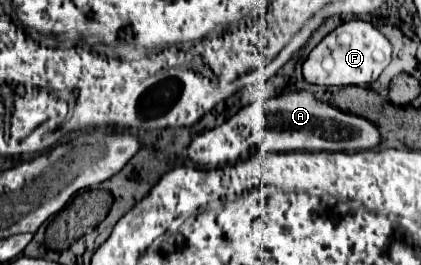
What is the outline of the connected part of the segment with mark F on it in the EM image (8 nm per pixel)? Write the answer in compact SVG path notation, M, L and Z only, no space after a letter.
M360 19L342 23L332 33L328 33L308 55L304 63L304 77L314 85L368 85L378 79L378 75L390 63L392 45L390 41L372 25Z

